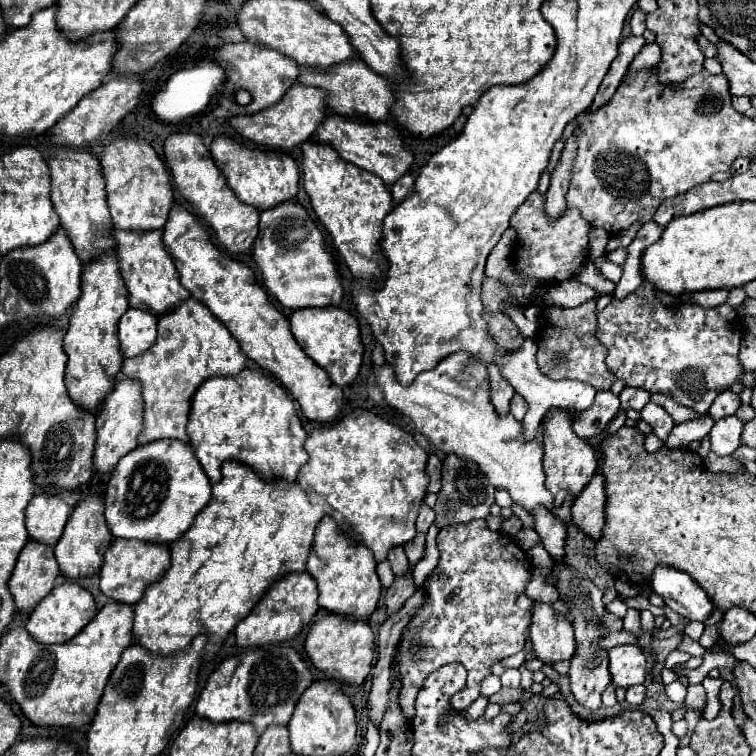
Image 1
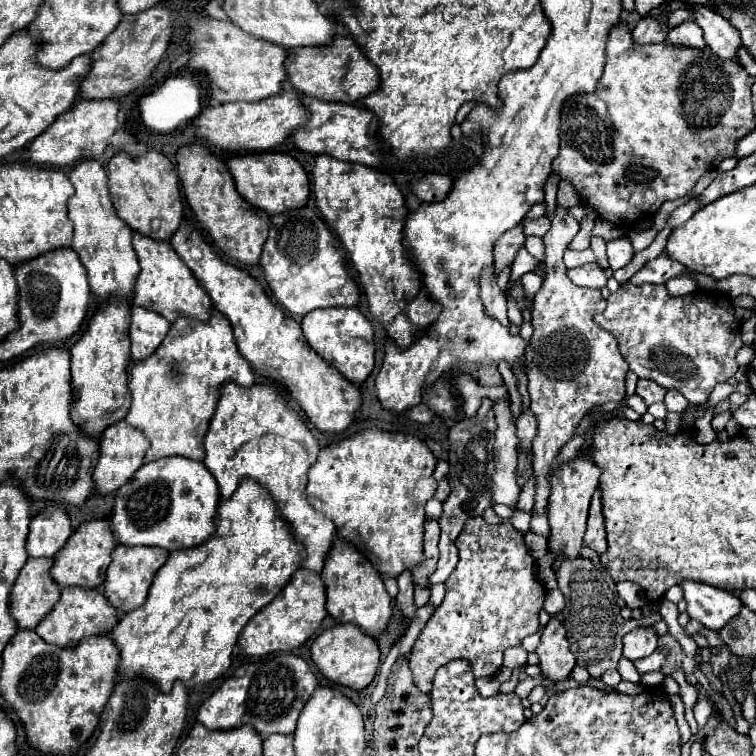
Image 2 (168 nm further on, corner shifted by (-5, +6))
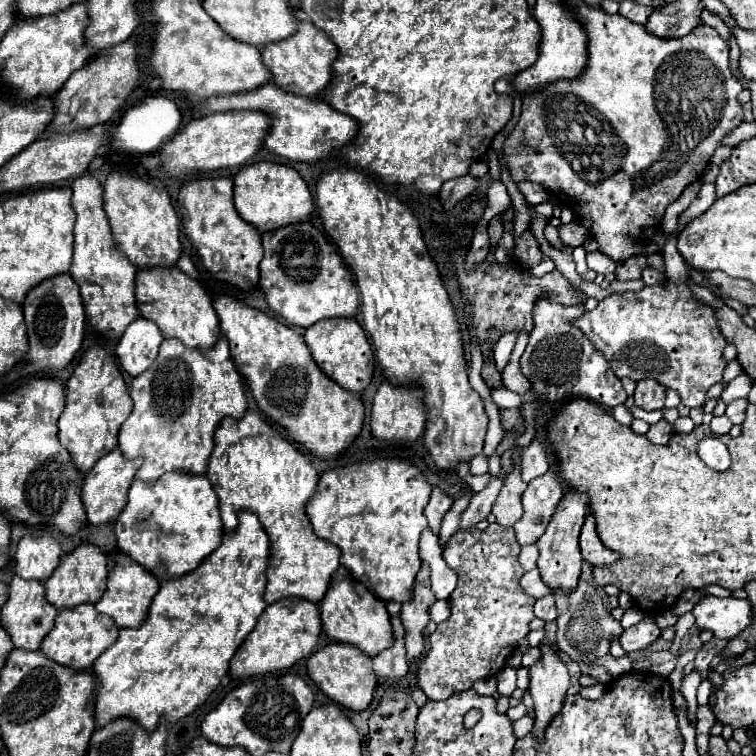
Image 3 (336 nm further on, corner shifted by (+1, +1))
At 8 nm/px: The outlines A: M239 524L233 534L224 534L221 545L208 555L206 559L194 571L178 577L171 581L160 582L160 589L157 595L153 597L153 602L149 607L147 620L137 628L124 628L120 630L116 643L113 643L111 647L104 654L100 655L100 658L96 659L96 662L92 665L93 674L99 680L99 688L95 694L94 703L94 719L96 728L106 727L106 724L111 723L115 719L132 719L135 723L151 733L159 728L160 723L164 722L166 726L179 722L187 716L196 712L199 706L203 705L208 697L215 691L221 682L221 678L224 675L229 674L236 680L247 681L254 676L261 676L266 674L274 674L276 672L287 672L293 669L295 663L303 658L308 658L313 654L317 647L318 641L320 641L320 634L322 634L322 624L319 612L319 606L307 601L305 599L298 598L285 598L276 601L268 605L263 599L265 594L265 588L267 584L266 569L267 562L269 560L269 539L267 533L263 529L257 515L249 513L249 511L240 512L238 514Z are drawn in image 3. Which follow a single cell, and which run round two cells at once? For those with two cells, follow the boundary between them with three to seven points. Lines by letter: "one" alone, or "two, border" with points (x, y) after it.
A: two, border (268, 605), (230, 658), (228, 673)

